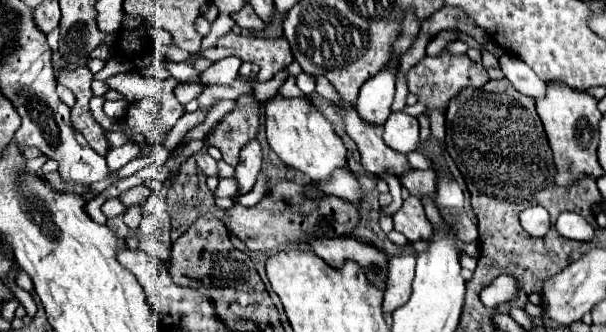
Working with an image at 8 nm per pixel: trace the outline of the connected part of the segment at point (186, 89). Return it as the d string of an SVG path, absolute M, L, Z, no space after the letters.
M178 84L178 86L174 88L174 94L176 94L176 98L178 98L180 104L186 104L186 102L194 100L200 92L202 92L202 86L186 86L186 84Z

